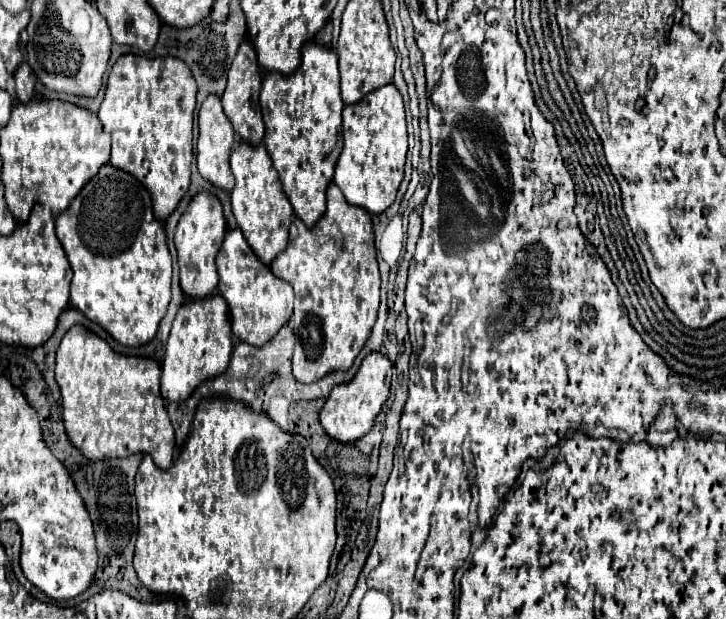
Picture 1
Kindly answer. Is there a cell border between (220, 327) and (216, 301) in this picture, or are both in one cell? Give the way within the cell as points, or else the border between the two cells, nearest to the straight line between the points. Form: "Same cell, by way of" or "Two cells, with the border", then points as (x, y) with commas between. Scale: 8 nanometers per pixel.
Same cell, by way of (218, 314)

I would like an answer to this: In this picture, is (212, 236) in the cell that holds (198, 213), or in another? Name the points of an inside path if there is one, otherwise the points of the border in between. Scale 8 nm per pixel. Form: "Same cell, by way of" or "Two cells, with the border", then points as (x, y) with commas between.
Same cell, by way of (203, 236)

